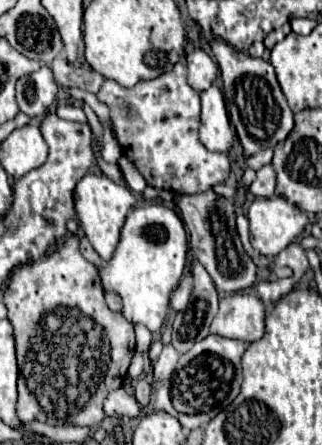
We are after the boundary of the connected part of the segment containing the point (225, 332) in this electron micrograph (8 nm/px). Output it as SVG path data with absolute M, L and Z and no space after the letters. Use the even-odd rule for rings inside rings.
M236 293L220 299L220 311L210 327L212 333L254 343L266 333L266 305L258 295Z

